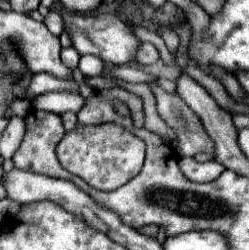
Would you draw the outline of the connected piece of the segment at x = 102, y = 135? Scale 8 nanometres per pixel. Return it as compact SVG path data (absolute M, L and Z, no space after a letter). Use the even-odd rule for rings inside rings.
M74 112L62 114L66 134L60 140L56 154L60 164L88 182L92 188L98 190L116 190L128 180L132 180L144 164L144 142L136 138L132 132L118 124L100 124L100 126L84 126L78 124ZM122 164L122 166L120 166ZM124 168L124 170L122 170Z

